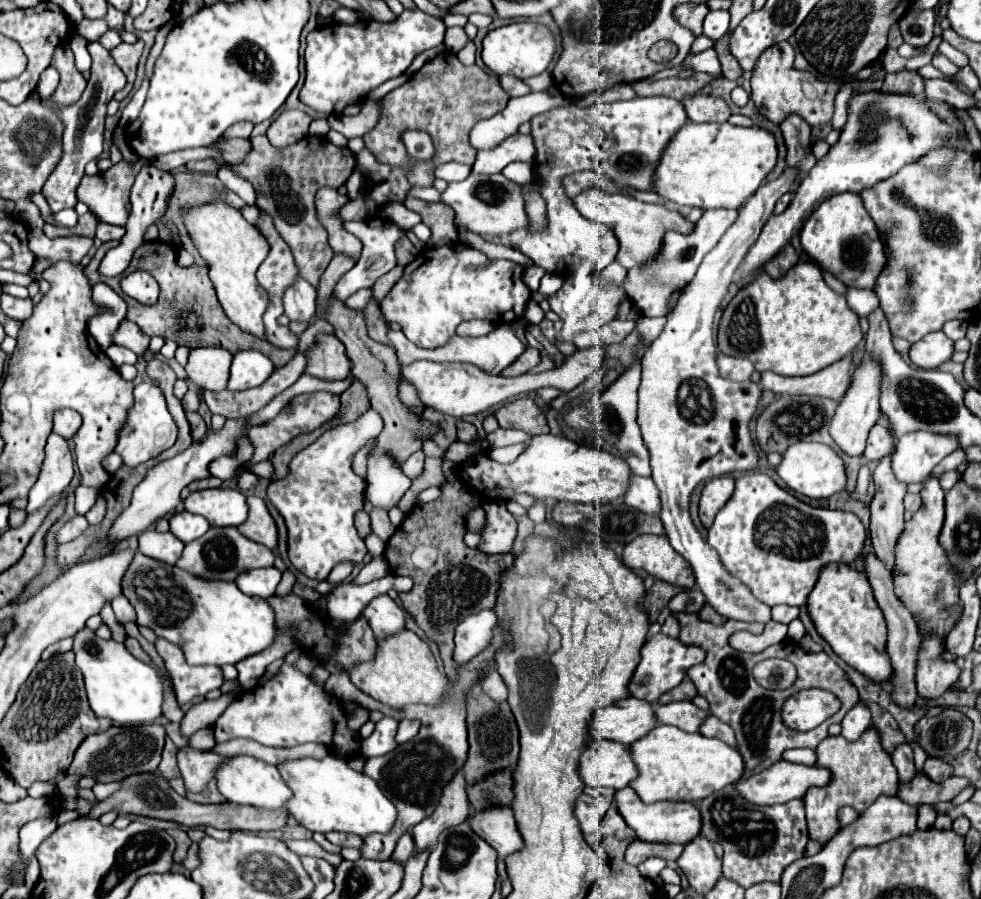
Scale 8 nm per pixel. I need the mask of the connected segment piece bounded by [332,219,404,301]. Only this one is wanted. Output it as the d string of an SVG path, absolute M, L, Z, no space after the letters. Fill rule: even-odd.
M368 219L368 221L346 221L344 223L346 231L350 231L352 235L356 235L360 241L362 241L362 255L360 255L360 261L344 275L340 277L340 281L336 283L334 291L332 291L332 297L340 297L342 301L348 299L354 291L362 289L362 287L372 287L376 283L376 279L384 273L388 273L394 265L396 265L396 255L394 255L394 245L396 241L404 235L404 231L386 221L386 219Z

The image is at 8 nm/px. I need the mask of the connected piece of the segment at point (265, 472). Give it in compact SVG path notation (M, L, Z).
M262 461L262 463L246 463L246 469L252 471L252 473L256 473L258 477L266 477L266 479L274 473L274 467L272 467L270 461Z

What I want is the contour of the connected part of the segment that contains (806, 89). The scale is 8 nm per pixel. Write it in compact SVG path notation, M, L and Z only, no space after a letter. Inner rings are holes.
M788 41L776 43L760 55L754 67L752 93L750 93L756 109L774 125L780 125L790 115L800 115L812 127L830 123L834 113L834 99L846 81L824 81L808 71L792 69L794 67L792 63L794 63L794 51Z

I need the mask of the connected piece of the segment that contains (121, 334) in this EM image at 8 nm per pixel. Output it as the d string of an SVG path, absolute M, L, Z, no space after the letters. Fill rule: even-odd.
M122 321L122 325L118 327L116 335L114 335L114 343L122 345L130 351L134 351L136 355L144 355L144 351L148 349L150 337L144 331L138 331L138 325L132 321Z

